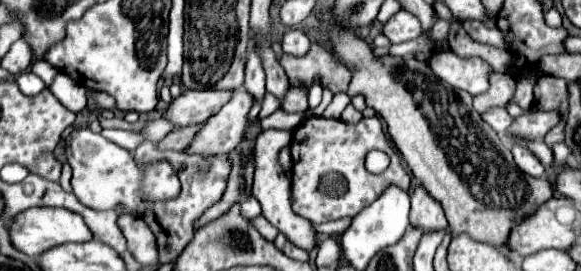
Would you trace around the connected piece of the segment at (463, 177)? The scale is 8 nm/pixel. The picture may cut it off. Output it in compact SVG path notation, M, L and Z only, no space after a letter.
M335 29L327 37L337 61L353 71L349 97L361 93L367 105L385 119L415 179L443 205L453 237L467 233L475 241L503 247L509 229L553 197L553 185L545 177L531 177L513 163L509 147L473 109L473 97L435 77L427 63L387 55L377 61L371 47L347 29Z

